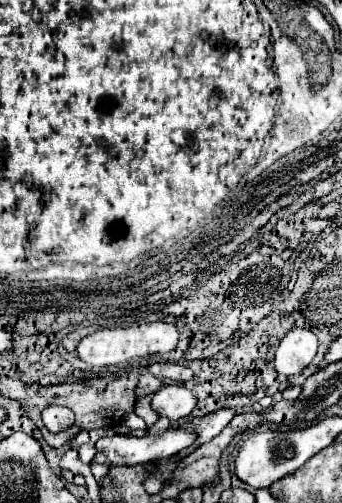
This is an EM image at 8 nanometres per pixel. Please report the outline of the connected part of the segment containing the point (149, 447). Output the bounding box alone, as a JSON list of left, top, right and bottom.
[96,427,196,465]

